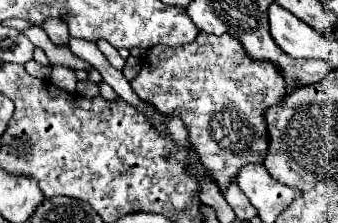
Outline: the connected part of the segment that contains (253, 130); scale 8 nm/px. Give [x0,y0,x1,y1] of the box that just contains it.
[131,31,287,191]

